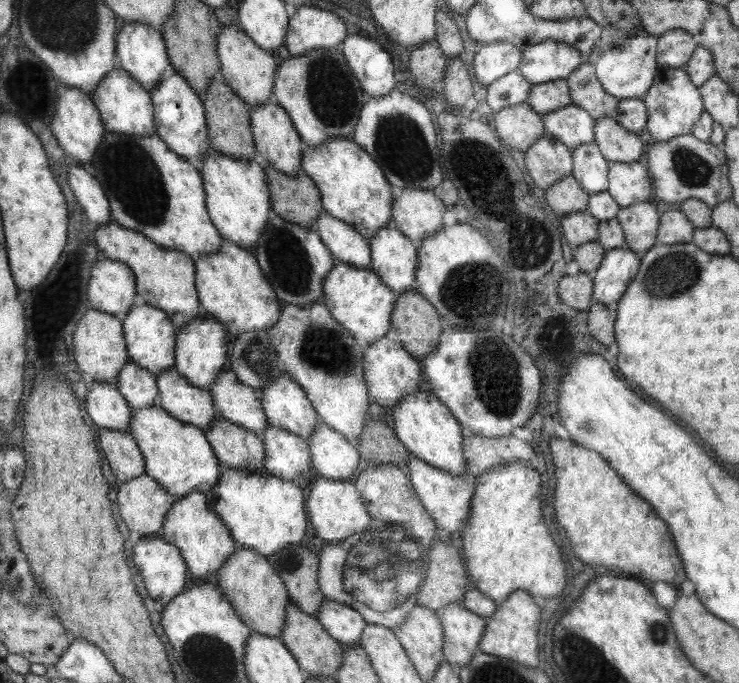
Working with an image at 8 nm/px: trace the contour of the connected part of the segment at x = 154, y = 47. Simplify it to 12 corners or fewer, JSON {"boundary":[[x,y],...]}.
{"boundary":[[122,22],[119,67],[147,91],[169,66],[161,34]]}

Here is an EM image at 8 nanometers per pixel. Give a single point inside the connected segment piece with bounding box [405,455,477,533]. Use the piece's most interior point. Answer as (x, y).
(447, 498)

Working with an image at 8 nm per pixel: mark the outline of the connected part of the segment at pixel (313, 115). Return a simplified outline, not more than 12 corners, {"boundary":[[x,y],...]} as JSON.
{"boundary":[[339,48],[288,57],[275,104],[304,147],[350,138],[369,96]]}

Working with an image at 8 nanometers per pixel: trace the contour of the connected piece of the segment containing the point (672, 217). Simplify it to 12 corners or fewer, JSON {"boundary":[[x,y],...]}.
{"boundary":[[678,210],[663,212],[658,244],[691,243],[694,225]]}

